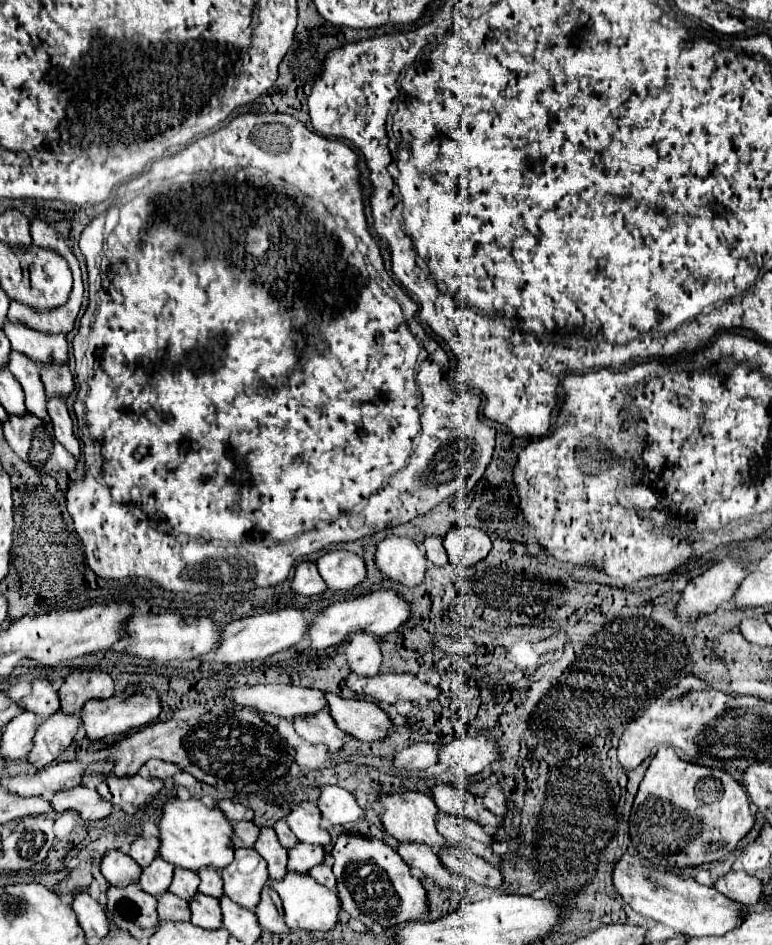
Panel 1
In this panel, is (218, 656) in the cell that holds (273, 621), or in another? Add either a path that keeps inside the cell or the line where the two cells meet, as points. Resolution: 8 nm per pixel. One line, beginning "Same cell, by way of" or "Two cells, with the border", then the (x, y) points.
Same cell, by way of (246, 634)

